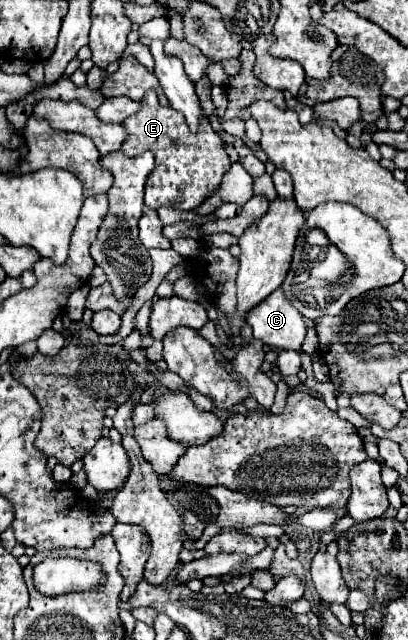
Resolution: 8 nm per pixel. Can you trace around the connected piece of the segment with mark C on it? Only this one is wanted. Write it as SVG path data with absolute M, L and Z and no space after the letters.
M281 289L273 291L253 313L249 313L247 323L253 327L253 337L271 349L301 349L307 335L301 313L297 313Z

